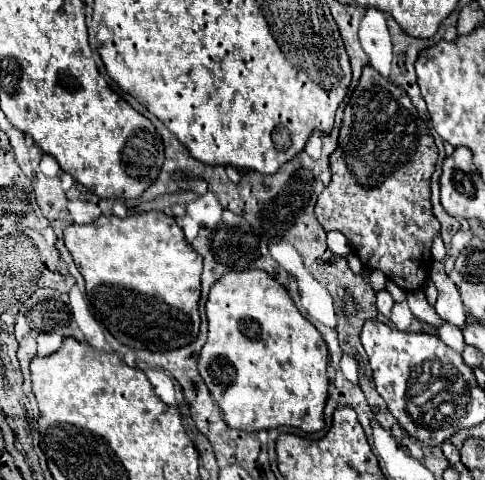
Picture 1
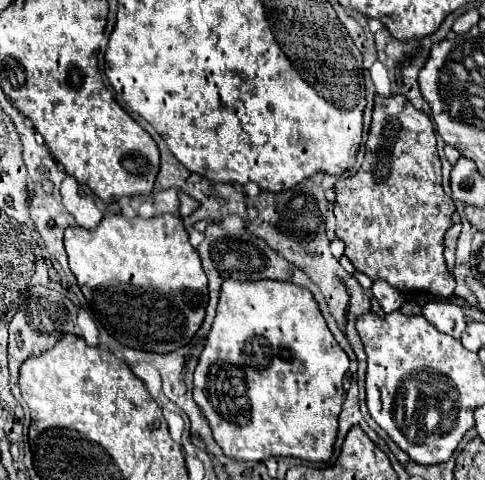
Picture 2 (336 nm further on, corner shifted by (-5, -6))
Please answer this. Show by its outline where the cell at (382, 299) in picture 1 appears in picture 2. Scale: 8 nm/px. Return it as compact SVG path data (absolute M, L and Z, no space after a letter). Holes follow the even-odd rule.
M383 280L375 282L373 288L371 288L371 292L373 292L373 296L377 298L377 302L381 304L381 308L383 308L385 312L395 312L395 310L399 310L399 306L401 306L403 300L405 300L399 290L395 290L391 284L387 284L387 282L383 282Z

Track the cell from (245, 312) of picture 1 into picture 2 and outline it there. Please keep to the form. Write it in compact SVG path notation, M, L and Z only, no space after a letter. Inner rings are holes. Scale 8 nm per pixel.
M227 278L221 286L221 296L219 296L219 306L217 306L217 316L213 320L211 332L207 336L205 348L199 356L199 364L195 368L195 390L193 398L201 412L207 416L215 442L223 448L225 456L233 460L243 460L243 462L257 462L265 460L269 456L297 456L301 460L309 462L327 462L333 456L333 444L337 438L337 418L341 412L343 404L343 376L349 368L349 358L347 354L339 348L335 338L331 336L317 302L313 300L313 294L307 288L301 288L291 282L275 282L275 280L249 280L249 282L235 282Z

